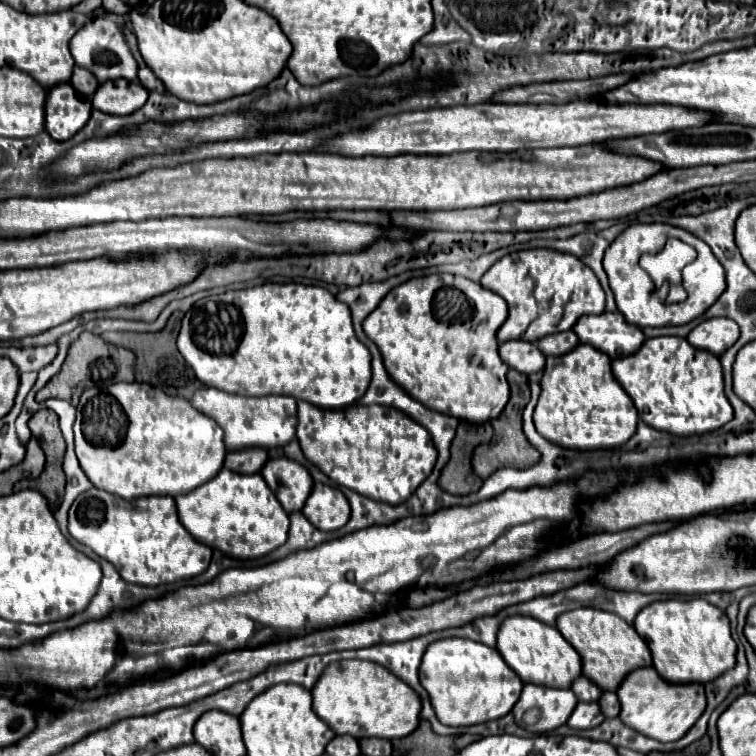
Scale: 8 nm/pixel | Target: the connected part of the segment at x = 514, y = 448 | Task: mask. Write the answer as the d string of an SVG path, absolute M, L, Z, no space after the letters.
M516 369L508 371L508 385L510 385L510 401L506 403L504 411L500 413L500 417L496 417L492 421L494 427L494 437L490 443L482 443L474 449L472 455L472 467L474 473L482 479L488 479L496 469L500 467L516 467L516 469L524 469L524 467L532 467L538 459L540 453L526 441L526 435L522 433L522 409L526 407L526 403L530 401L530 387L528 387L528 379L526 375L518 373Z

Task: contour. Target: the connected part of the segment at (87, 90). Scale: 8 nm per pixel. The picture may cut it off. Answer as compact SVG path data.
M74 67L74 73L72 73L72 79L70 79L70 83L74 85L74 89L78 89L82 95L86 95L86 97L92 97L92 93L94 93L94 89L98 87L98 79L88 71L88 69L84 69L84 67Z

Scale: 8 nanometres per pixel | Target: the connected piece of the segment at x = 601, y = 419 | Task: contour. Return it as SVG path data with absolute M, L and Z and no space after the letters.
M578 345L562 357L546 357L542 393L534 409L534 425L542 437L568 449L614 449L626 443L638 423L630 395L616 381L610 357L592 345Z

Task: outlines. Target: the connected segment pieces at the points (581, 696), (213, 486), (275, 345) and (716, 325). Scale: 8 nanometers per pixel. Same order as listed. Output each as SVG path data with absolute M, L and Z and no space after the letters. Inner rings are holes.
M578 677L574 683L572 683L572 691L574 691L574 695L578 697L578 701L598 701L600 697L602 697L602 689L596 685L596 683L592 683L588 677Z
M220 469L218 475L206 485L178 495L176 507L182 525L186 525L198 541L210 545L212 549L220 549L234 559L264 557L288 539L288 513L282 509L266 481L262 481L260 473L242 475L230 469Z
M266 283L242 291L200 299L184 315L178 351L196 373L198 381L236 395L290 395L322 409L344 409L366 393L372 371L370 351L354 337L350 309L324 287L302 283Z
M716 317L702 321L698 327L692 329L692 333L686 337L690 345L698 349L706 349L714 355L722 355L726 349L730 349L740 337L740 327L726 317Z

